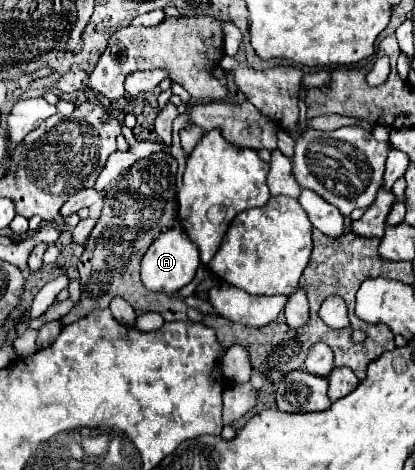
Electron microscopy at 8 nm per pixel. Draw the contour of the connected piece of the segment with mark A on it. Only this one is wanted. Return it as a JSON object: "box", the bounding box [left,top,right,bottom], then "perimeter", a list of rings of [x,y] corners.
{"box":[141,226,200,294],"perimeter":[[[175,226],[161,232],[145,252],[141,260],[141,280],[153,292],[175,294],[195,278],[200,264],[199,248],[189,240],[189,236],[185,236],[185,230],[181,226]]]}

